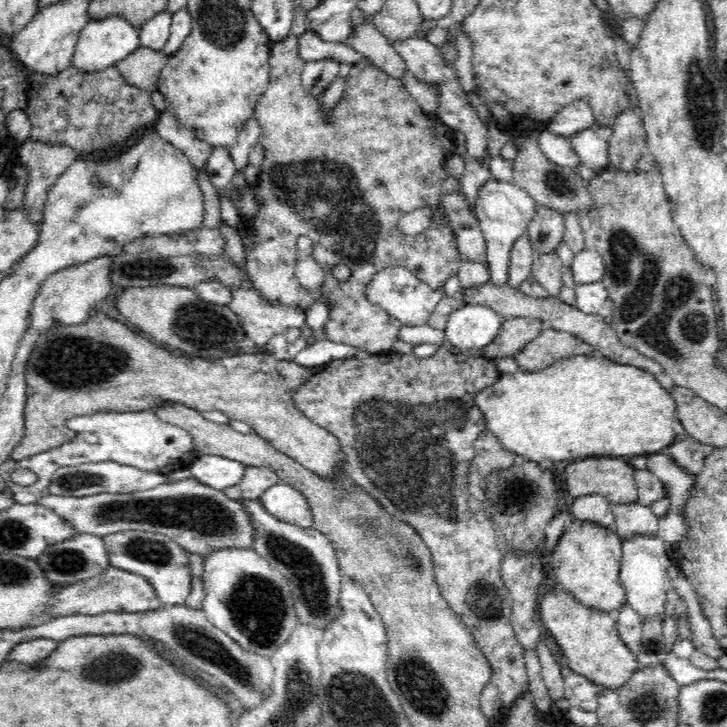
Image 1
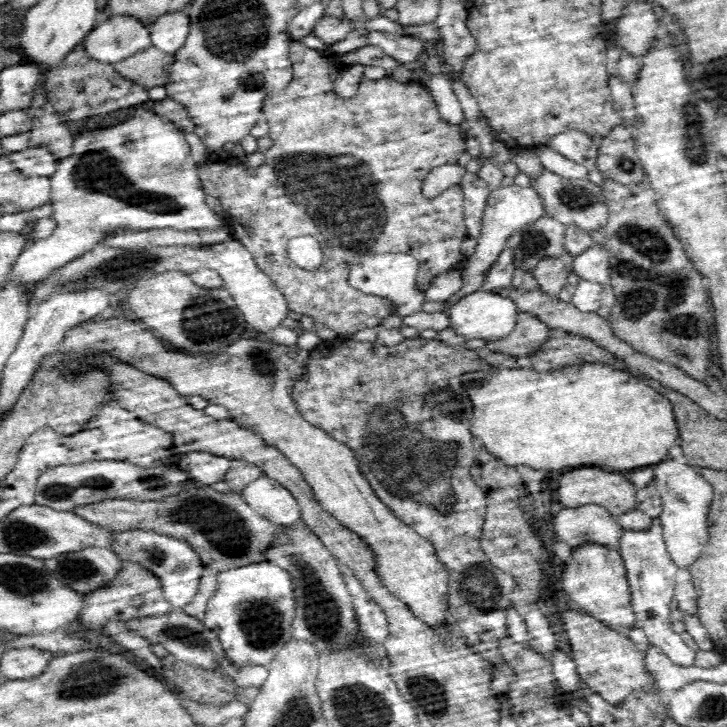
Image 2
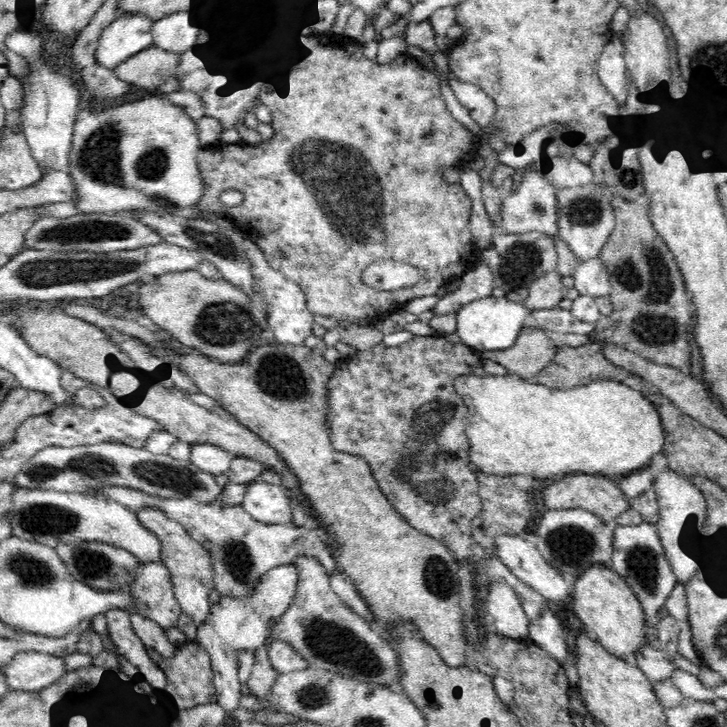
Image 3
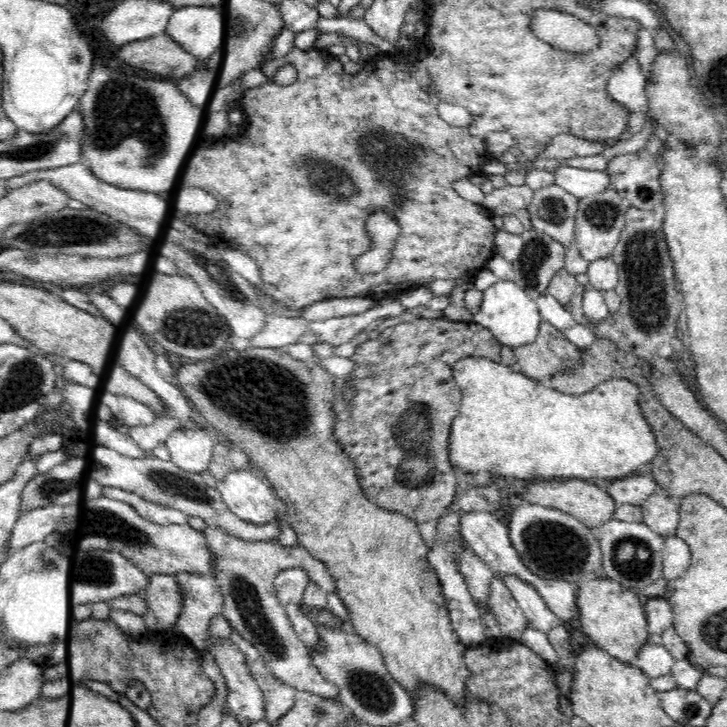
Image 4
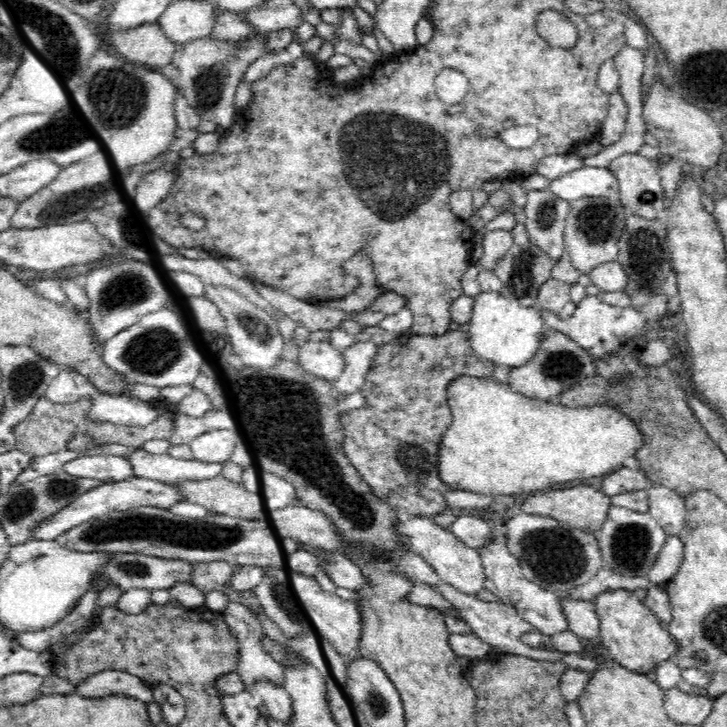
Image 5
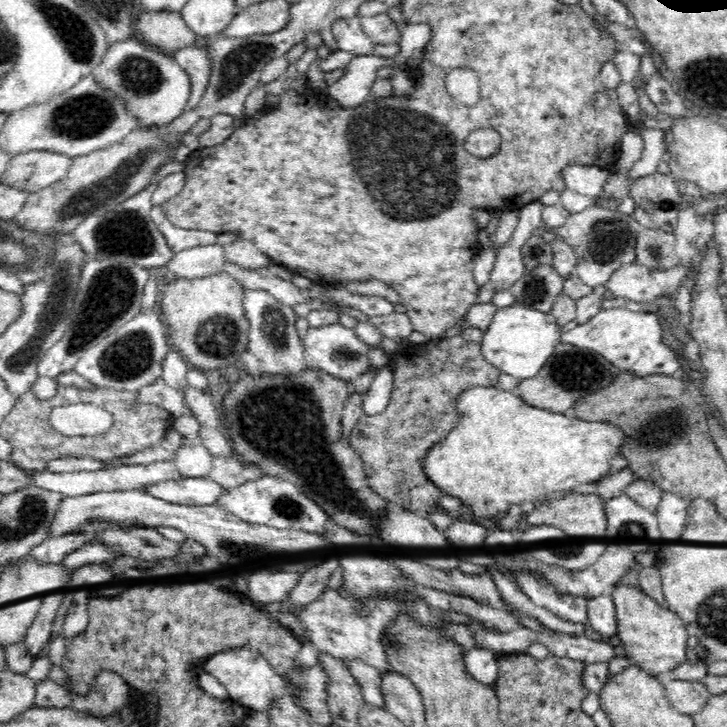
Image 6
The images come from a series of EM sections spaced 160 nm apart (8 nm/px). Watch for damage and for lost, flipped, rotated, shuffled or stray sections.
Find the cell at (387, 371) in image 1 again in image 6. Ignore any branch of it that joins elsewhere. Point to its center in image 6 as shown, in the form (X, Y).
(429, 377)

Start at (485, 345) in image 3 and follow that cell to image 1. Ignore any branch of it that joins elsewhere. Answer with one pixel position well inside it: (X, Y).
(472, 327)

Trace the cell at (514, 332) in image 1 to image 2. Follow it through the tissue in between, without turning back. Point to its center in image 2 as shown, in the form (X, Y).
(529, 333)

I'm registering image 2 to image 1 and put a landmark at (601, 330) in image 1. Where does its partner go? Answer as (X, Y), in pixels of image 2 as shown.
(602, 325)

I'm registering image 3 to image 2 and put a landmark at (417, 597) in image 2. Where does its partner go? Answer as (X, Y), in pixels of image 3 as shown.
(413, 589)

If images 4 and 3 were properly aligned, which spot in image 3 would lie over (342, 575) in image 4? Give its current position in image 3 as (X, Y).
(349, 567)

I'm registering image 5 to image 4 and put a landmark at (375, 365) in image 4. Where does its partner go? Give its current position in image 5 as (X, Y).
(365, 376)

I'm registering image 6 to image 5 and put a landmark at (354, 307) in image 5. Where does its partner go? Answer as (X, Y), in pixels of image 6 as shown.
(361, 299)

